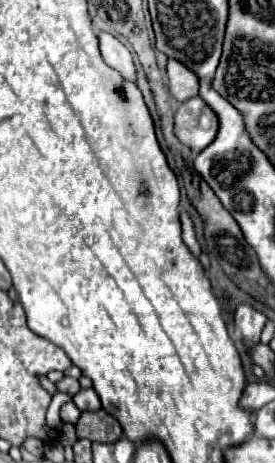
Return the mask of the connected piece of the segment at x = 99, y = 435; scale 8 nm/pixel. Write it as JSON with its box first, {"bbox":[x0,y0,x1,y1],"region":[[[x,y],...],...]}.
{"bbox":[76,408,124,442],"region":[[[104,408],[96,412],[82,412],[80,420],[76,422],[76,432],[78,438],[88,438],[92,442],[116,442],[124,434],[120,422],[114,416],[110,416]]]}

